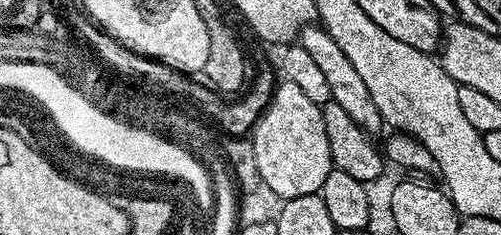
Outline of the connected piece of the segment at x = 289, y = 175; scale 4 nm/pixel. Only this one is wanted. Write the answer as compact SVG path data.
M280 82L276 86L271 103L256 121L249 140L265 185L280 200L318 195L321 185L325 185L325 177L333 170L322 106L309 101L292 83Z

